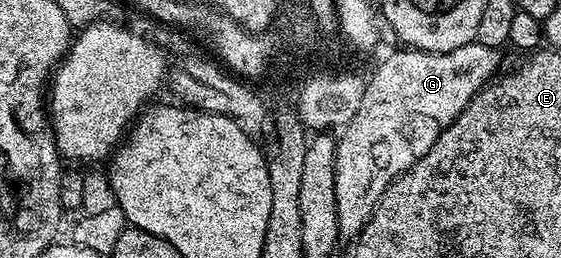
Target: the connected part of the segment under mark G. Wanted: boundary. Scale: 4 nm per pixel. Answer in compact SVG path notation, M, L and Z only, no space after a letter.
M476 41L455 51L446 53L428 53L422 49L399 47L389 53L377 65L373 74L368 74L363 91L363 100L359 102L359 111L340 130L341 138L336 138L337 159L335 161L335 197L339 215L339 238L342 242L356 242L367 227L367 223L377 210L381 196L396 177L401 177L417 165L427 151L439 139L439 135L450 125L473 98L498 76L501 65L501 53L498 50L481 45Z

